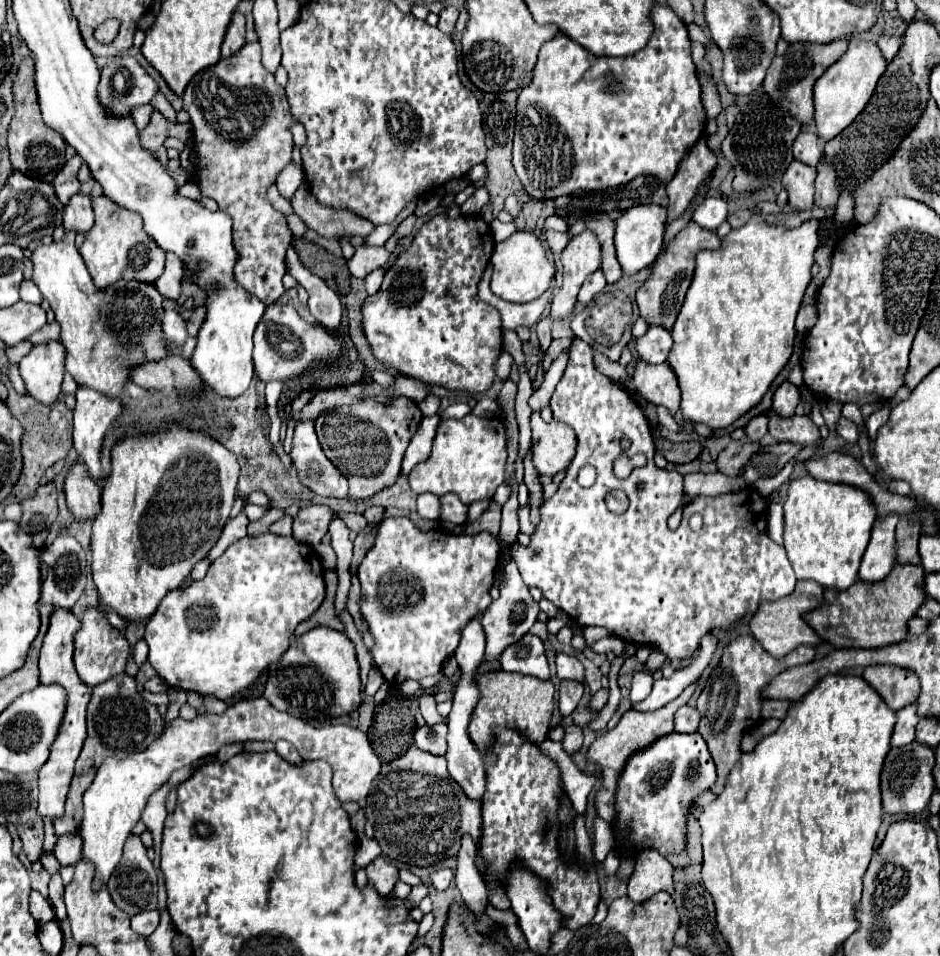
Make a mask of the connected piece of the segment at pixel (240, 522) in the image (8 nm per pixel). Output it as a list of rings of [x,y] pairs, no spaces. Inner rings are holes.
[[[239,512],[239,516],[231,518],[231,520],[227,522],[227,526],[223,528],[223,534],[221,534],[219,542],[213,546],[213,550],[209,552],[207,558],[209,558],[209,560],[219,558],[233,542],[237,542],[237,540],[241,540],[243,536],[247,536],[247,524],[249,524],[249,518],[245,516],[245,512]]]

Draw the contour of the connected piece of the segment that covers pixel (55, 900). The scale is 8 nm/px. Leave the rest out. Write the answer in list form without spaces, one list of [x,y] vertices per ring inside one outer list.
[[[55,874],[49,882],[49,900],[53,904],[53,910],[55,910],[55,918],[61,922],[67,918],[65,914],[65,904],[63,904],[63,884],[61,884],[61,878],[59,874]]]

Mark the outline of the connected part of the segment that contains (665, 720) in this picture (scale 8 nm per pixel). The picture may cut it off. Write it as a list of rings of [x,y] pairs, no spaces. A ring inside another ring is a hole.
[[[697,682],[689,684],[675,700],[671,700],[669,704],[665,704],[665,706],[659,708],[659,710],[653,710],[653,712],[629,710],[629,712],[625,712],[625,714],[621,716],[619,724],[617,724],[613,730],[597,736],[597,740],[589,746],[589,750],[587,750],[587,762],[599,762],[599,764],[603,766],[603,786],[601,786],[599,792],[595,794],[595,810],[597,810],[597,814],[599,814],[603,820],[611,822],[611,798],[615,798],[615,778],[619,776],[619,770],[621,770],[623,762],[627,762],[627,758],[629,758],[635,750],[641,750],[643,746],[649,746],[651,742],[655,742],[655,738],[673,732],[673,728],[675,728],[675,722],[673,722],[675,712],[689,702],[689,698],[691,698],[691,694],[695,692],[695,688],[697,688]]]

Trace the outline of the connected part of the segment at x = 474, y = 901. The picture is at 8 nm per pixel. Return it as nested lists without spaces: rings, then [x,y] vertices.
[[[465,836],[461,842],[461,850],[457,854],[455,882],[463,900],[469,904],[469,908],[473,912],[483,912],[483,906],[487,902],[487,888],[483,884],[481,872],[475,866],[475,854],[477,854],[477,848],[473,840]]]

